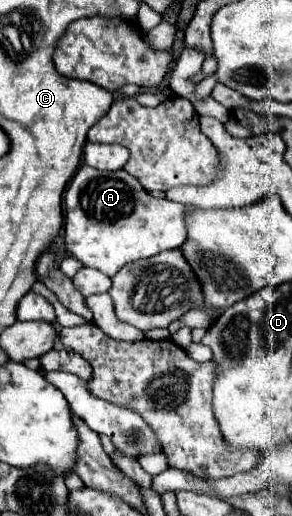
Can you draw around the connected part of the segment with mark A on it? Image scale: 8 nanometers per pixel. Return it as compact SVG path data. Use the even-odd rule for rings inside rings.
M81 166L65 190L65 246L75 258L83 262L83 266L97 268L107 276L115 276L129 262L151 258L165 250L181 248L187 238L185 214L187 206L169 202L167 198L151 196L125 170L99 172L91 166Z

